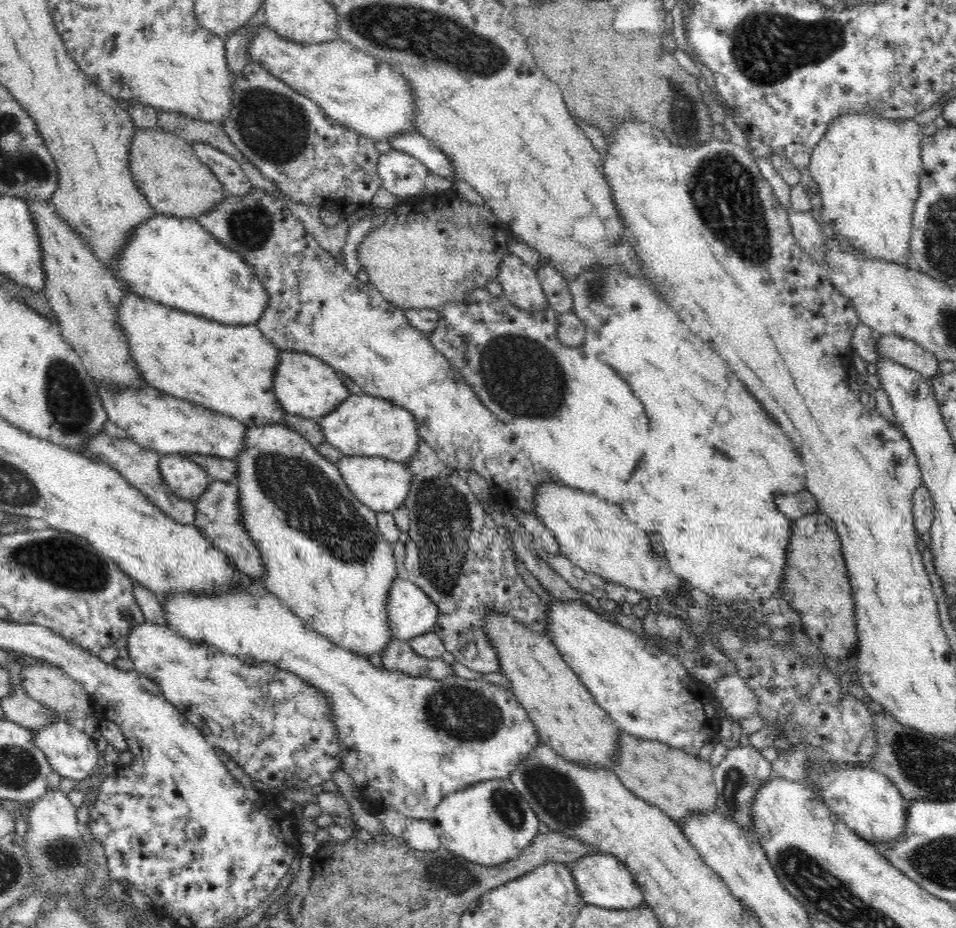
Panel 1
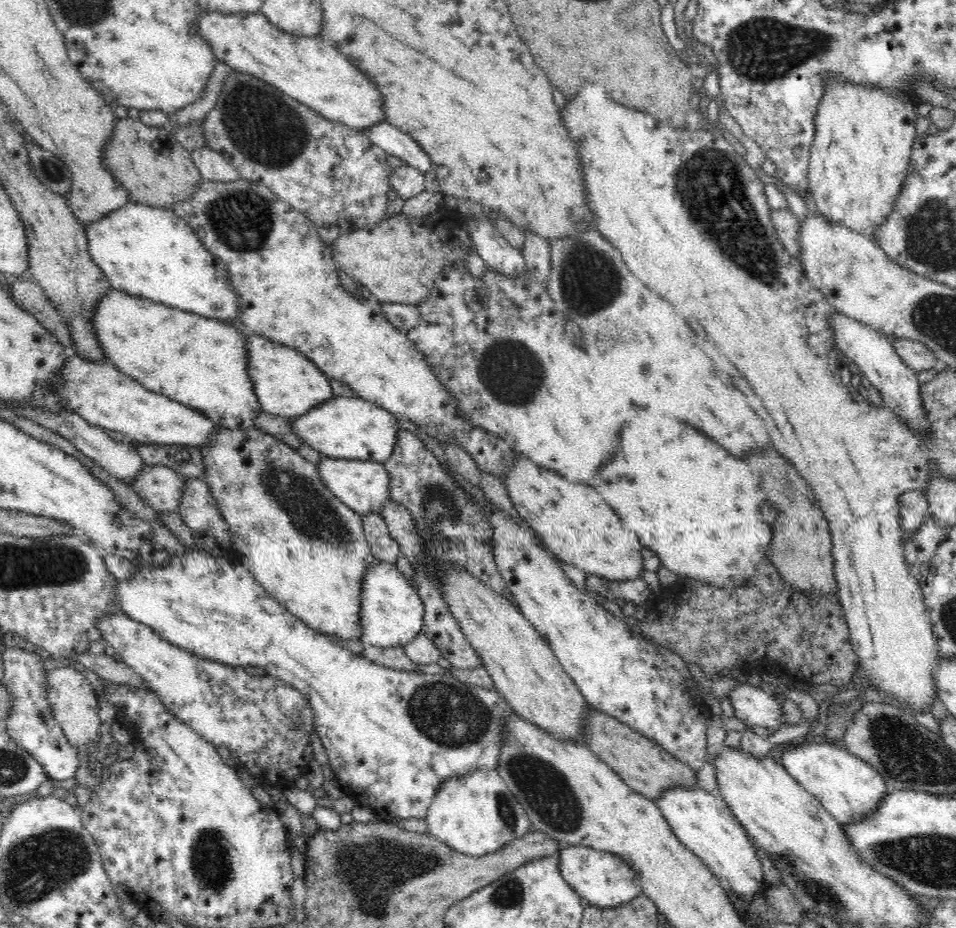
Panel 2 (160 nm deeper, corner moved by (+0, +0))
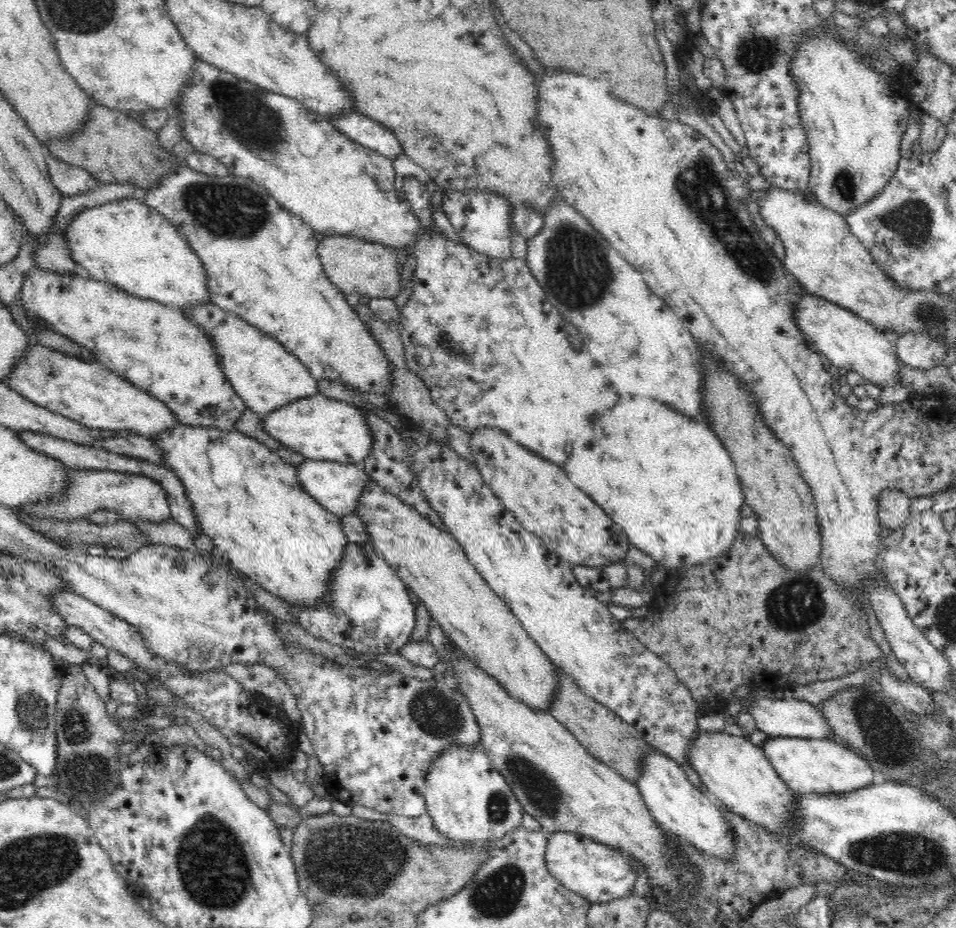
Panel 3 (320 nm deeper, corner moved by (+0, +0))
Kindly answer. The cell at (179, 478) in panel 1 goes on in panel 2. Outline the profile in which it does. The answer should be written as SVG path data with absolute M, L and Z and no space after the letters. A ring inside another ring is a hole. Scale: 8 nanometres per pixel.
M146 465L130 488L140 497L144 505L158 513L172 512L182 503L184 479L164 466Z

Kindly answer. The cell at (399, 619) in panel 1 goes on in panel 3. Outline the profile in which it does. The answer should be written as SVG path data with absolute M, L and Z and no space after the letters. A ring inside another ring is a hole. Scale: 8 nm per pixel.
M347 542L344 556L331 574L330 594L318 606L287 604L295 624L316 638L351 648L366 656L396 654L414 630L416 607L395 570L368 543Z

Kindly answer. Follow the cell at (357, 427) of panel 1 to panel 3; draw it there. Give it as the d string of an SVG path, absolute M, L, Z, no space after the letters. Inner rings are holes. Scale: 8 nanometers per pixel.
M322 393L299 398L265 413L261 416L261 422L270 436L281 442L282 446L302 454L304 459L358 466L368 458L368 454L372 454L373 434L364 410Z

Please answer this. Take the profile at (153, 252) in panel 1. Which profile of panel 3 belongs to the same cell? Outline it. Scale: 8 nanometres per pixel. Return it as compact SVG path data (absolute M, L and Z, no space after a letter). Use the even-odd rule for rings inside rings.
M138 196L85 208L65 228L65 236L72 260L92 279L109 282L132 296L175 306L183 312L190 310L192 305L211 302L207 272L189 242L171 222L144 204Z

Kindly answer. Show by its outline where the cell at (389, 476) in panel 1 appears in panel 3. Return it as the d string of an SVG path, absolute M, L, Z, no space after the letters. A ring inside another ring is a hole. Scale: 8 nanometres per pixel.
M304 459L298 465L298 481L304 493L320 503L327 511L342 518L352 513L362 496L362 490L373 482L372 477L366 473L362 465L344 465L332 461L316 461Z

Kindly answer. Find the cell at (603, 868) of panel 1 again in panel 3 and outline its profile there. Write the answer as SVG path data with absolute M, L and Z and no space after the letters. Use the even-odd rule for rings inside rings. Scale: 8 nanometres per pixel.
M551 833L545 850L545 863L548 872L560 884L563 884L569 891L578 896L584 897L591 903L608 902L626 895L630 895L636 882L636 871L632 868L632 861L622 852L618 852L614 847L603 845L590 837L582 837L578 833Z

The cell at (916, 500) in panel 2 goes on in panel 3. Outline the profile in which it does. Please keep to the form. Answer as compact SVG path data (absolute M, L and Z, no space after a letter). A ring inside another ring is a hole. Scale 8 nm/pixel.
M884 490L880 494L878 515L882 528L897 530L905 526L910 513L912 498L898 490Z

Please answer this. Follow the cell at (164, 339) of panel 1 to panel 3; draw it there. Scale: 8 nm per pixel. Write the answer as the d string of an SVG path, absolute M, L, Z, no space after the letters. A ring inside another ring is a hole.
M36 264L26 273L19 295L29 320L37 318L58 334L93 352L96 360L108 370L163 402L180 425L233 430L236 420L247 409L225 378L211 338L175 306L132 296L109 282L87 275L60 275Z

